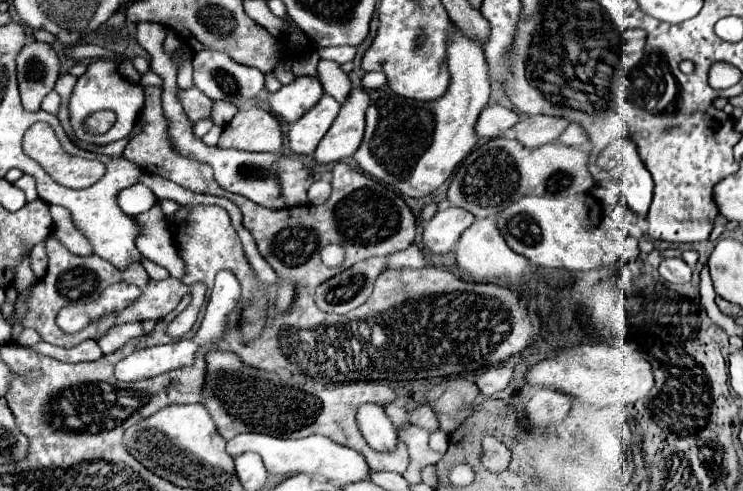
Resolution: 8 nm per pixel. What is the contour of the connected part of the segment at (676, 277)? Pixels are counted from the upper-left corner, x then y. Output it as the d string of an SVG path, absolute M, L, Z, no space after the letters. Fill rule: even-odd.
M679 257L663 259L659 265L659 273L661 277L665 277L669 283L675 283L675 285L683 285L691 281L691 267Z

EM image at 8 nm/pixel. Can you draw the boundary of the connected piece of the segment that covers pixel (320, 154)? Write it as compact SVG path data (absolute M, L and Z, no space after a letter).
M353 87L349 97L339 109L337 119L333 121L329 133L321 139L315 149L317 163L335 163L345 157L351 157L361 145L365 129L365 111L369 107L369 91L363 87Z

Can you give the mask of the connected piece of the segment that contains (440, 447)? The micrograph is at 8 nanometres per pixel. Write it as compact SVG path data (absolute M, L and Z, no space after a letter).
M437 430L430 435L429 446L434 451L444 454L447 451L448 443L448 435L446 436L446 433L441 430Z

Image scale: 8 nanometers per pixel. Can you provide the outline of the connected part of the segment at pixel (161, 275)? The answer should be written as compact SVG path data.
M143 259L143 267L145 267L145 271L149 273L149 277L153 277L153 279L167 279L167 277L169 277L169 271L163 269L163 267L159 267L159 265L153 263L153 261Z

